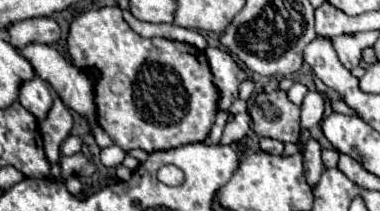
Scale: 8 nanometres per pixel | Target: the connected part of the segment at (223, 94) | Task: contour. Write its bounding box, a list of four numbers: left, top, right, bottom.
[206,47,248,111]

